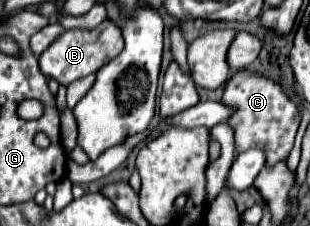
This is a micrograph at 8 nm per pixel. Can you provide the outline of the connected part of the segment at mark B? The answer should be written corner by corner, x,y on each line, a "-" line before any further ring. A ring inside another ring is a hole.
105,20
101,26
97,26
91,32
81,32
81,30
65,30
41,56
39,56
39,66
41,72
47,78
57,80
63,86
69,86
71,82
95,74
101,66
105,66
107,62
111,62
121,50
123,50
125,42
121,36
121,30
111,22

